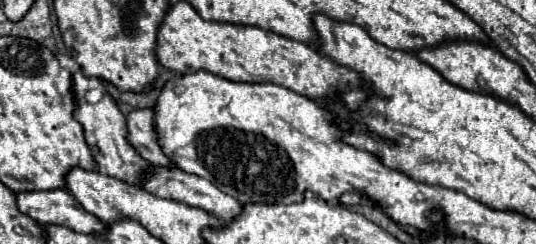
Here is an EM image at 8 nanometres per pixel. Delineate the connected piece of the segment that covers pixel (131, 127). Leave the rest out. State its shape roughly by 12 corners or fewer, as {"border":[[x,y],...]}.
{"border":[[152,109],[128,117],[130,145],[152,165],[172,167],[156,143]]}

